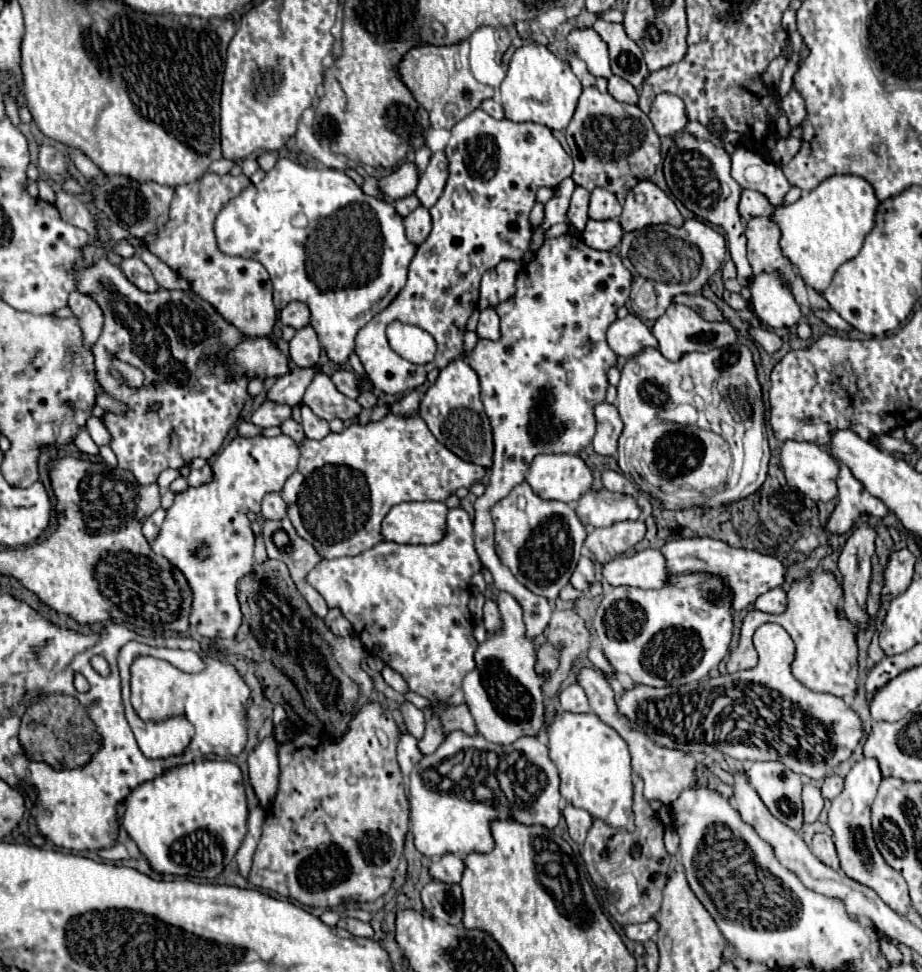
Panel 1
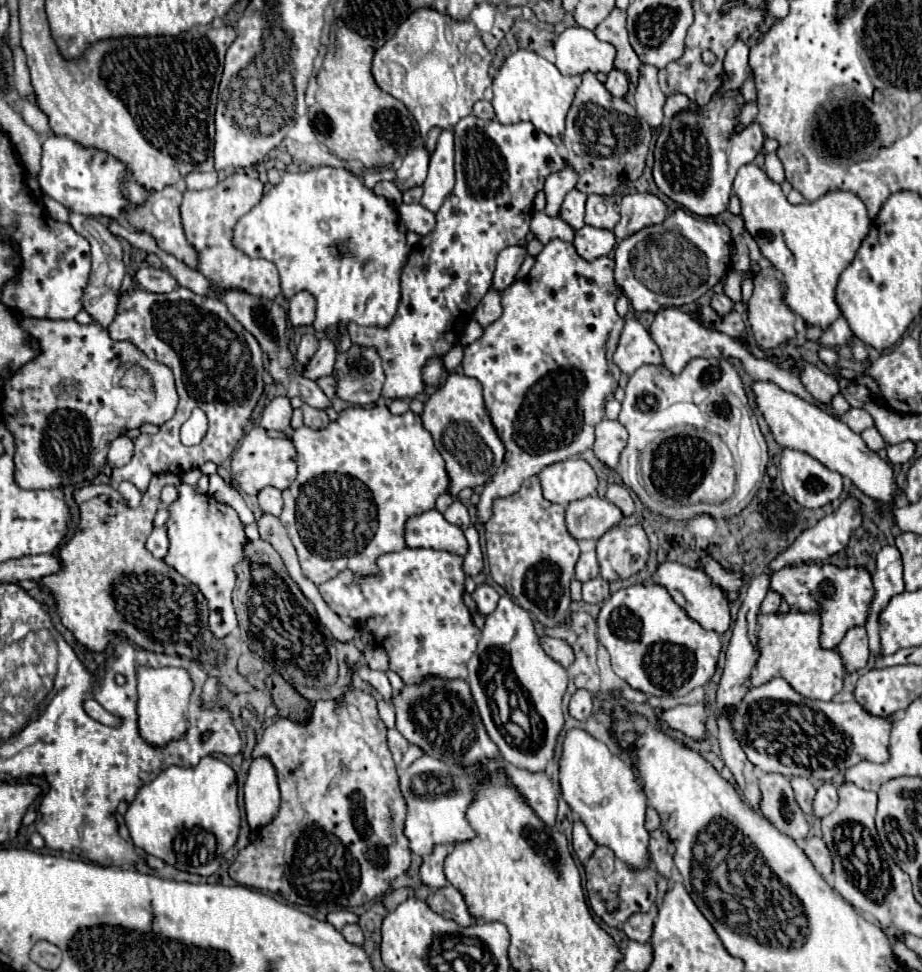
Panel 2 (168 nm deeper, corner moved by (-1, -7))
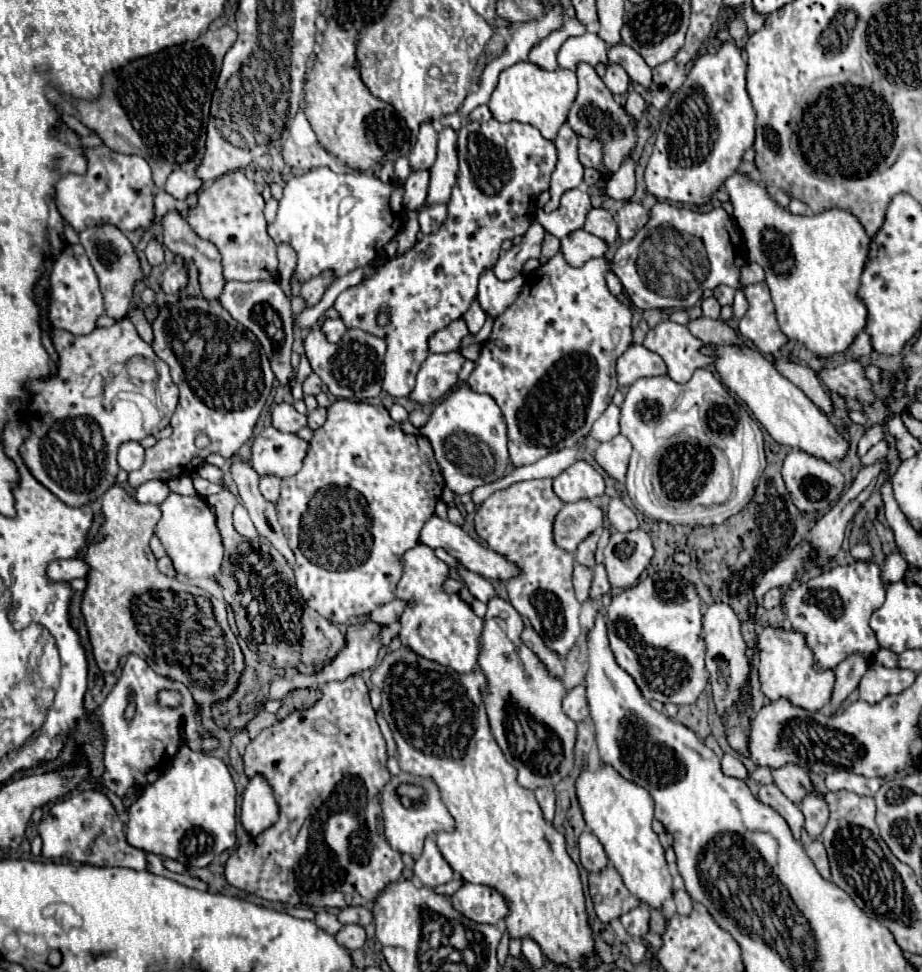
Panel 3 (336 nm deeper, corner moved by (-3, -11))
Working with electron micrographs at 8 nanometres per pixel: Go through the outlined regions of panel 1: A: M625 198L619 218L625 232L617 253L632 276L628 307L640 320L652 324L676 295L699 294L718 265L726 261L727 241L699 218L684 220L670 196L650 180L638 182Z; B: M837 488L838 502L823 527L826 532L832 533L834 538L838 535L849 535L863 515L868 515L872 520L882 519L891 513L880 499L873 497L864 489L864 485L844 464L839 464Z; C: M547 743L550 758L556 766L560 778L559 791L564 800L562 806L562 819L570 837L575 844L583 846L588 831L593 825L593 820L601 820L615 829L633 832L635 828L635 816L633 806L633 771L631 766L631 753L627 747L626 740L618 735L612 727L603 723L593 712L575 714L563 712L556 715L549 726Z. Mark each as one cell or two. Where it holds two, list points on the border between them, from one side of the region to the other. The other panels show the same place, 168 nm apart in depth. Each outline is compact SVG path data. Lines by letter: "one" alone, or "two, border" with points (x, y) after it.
A: two, border (685, 220), (679, 226), (673, 226), (664, 222), (650, 224), (637, 230), (625, 232)
B: one
C: two, border (564, 803), (583, 808), (592, 820)

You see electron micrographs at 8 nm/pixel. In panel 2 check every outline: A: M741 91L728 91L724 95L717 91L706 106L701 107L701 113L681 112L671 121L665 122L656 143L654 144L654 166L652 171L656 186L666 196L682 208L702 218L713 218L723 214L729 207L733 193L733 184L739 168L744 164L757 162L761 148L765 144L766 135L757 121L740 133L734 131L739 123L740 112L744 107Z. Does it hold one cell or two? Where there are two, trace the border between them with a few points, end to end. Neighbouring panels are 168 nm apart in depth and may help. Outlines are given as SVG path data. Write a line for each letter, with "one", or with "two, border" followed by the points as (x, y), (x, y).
A: one

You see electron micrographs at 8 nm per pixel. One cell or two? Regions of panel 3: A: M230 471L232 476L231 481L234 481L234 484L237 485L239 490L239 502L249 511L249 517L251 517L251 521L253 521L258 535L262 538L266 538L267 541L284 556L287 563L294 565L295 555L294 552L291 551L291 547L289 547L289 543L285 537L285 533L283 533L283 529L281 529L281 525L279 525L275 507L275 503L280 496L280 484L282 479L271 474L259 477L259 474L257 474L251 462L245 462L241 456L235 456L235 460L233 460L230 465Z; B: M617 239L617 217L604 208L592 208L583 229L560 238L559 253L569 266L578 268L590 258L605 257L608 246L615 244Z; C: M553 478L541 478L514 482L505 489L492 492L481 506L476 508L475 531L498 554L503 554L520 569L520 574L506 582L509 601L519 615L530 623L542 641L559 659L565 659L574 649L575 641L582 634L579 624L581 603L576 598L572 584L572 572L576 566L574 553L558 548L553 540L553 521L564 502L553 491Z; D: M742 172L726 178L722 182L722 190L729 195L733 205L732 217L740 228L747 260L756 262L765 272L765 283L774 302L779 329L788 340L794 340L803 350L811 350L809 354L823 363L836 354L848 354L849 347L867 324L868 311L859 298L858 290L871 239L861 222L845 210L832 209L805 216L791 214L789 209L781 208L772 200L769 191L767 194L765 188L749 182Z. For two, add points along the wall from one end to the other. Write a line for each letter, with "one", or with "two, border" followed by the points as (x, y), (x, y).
A: two, border (260, 477), (260, 492), (274, 503)
B: two, border (583, 229), (596, 235), (608, 245)
C: one
D: one

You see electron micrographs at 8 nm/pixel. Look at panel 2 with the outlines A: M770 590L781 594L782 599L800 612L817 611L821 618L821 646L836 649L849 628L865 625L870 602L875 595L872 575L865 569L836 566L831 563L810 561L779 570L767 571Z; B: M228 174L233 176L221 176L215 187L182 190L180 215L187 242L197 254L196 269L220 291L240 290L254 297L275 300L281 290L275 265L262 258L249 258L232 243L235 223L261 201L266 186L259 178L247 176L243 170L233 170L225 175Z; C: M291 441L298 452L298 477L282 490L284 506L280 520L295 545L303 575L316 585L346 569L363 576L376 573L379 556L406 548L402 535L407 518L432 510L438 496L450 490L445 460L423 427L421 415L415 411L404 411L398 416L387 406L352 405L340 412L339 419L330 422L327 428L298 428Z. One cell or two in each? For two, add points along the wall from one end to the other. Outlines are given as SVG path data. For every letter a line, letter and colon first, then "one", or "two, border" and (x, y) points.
A: one
B: one
C: one

